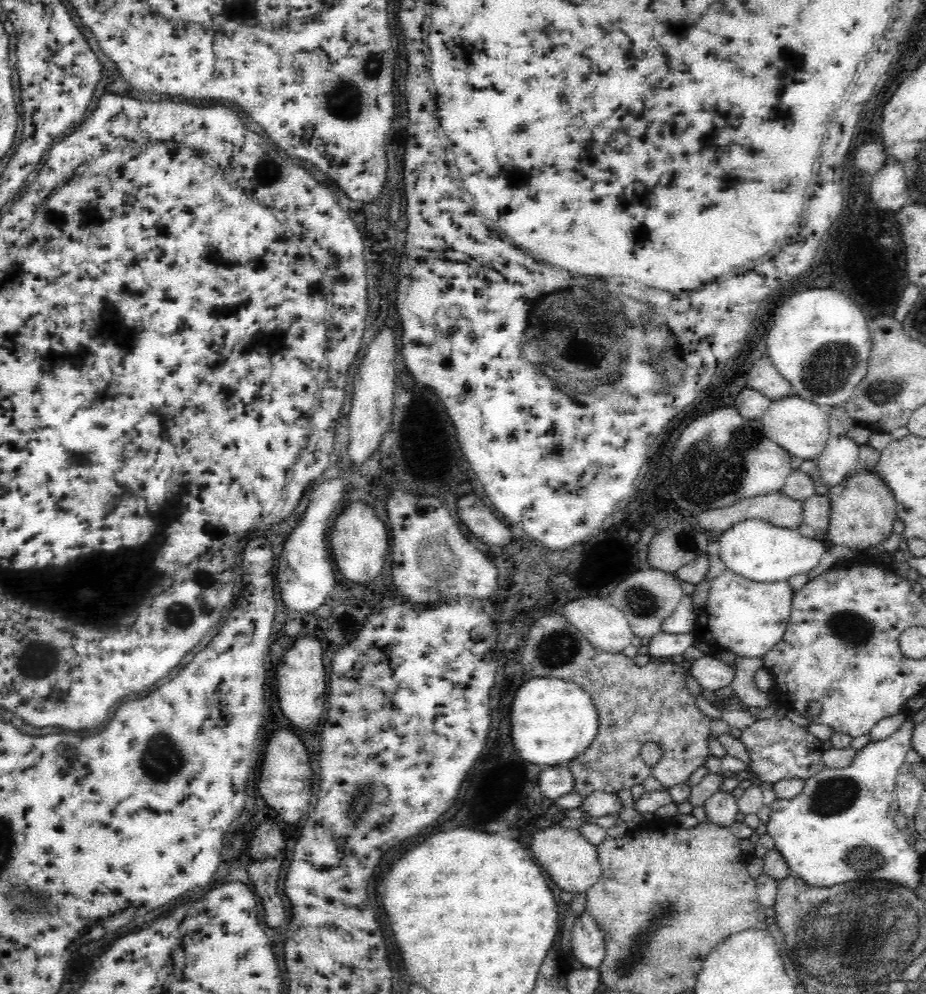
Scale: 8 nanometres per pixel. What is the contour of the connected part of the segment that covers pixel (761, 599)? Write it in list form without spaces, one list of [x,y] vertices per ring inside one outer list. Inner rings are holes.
[[[726,570],[709,584],[707,602],[698,612],[692,640],[726,648],[737,656],[762,658],[786,632],[793,596],[787,580],[754,582]]]

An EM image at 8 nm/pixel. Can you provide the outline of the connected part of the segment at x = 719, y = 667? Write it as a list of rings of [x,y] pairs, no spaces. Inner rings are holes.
[[[708,654],[691,661],[691,675],[710,695],[728,684],[733,679],[734,668]]]

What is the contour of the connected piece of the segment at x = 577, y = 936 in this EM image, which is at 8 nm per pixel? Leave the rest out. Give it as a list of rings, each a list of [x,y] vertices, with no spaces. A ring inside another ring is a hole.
[[[588,912],[577,916],[572,928],[571,954],[584,968],[598,968],[605,956],[605,937],[594,916]]]

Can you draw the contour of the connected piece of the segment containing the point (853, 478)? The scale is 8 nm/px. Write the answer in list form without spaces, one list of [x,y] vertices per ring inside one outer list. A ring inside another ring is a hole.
[[[859,467],[844,482],[830,487],[827,496],[831,512],[825,542],[830,542],[830,547],[847,546],[863,555],[866,548],[876,546],[893,533],[893,522],[897,519],[896,500],[886,481],[876,472]]]

